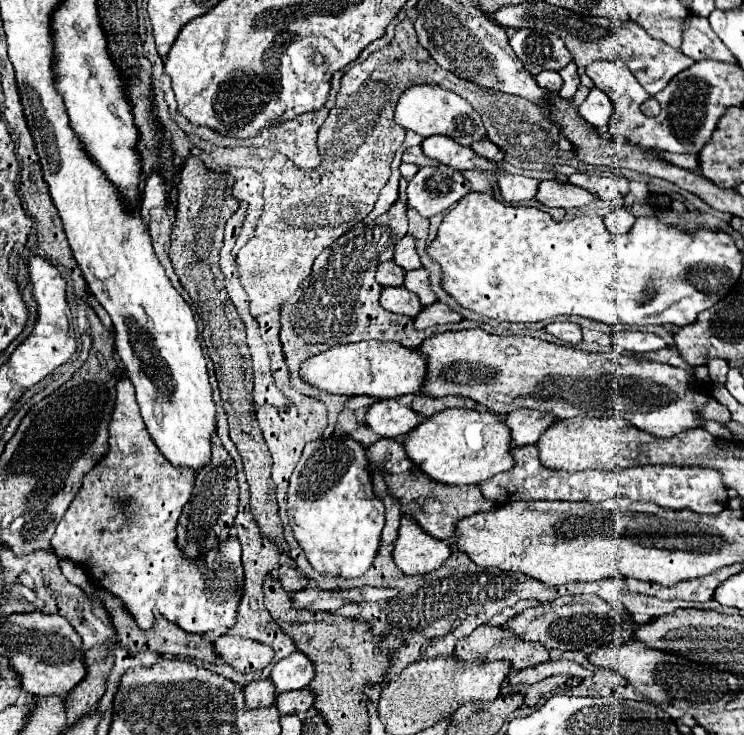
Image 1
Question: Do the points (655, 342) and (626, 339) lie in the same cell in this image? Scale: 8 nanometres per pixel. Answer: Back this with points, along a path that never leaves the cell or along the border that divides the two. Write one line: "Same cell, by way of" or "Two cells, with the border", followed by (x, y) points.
Same cell, by way of (649, 344)

